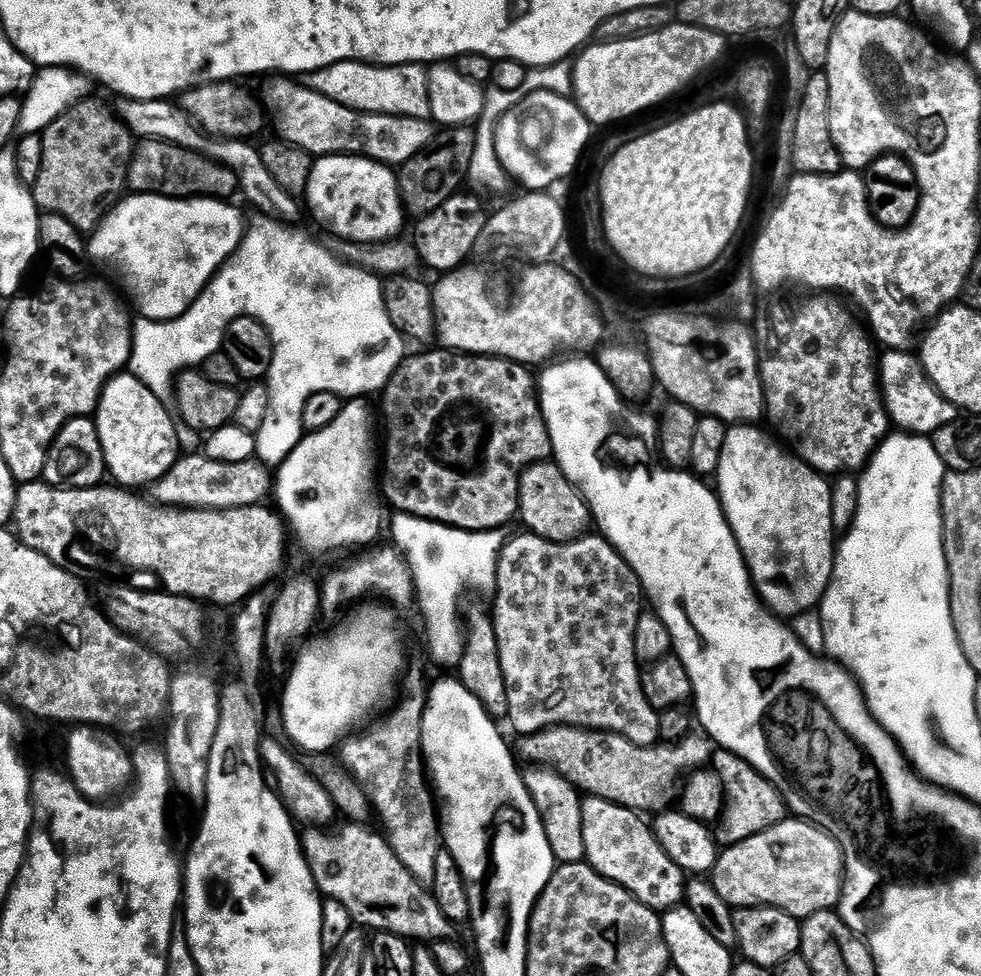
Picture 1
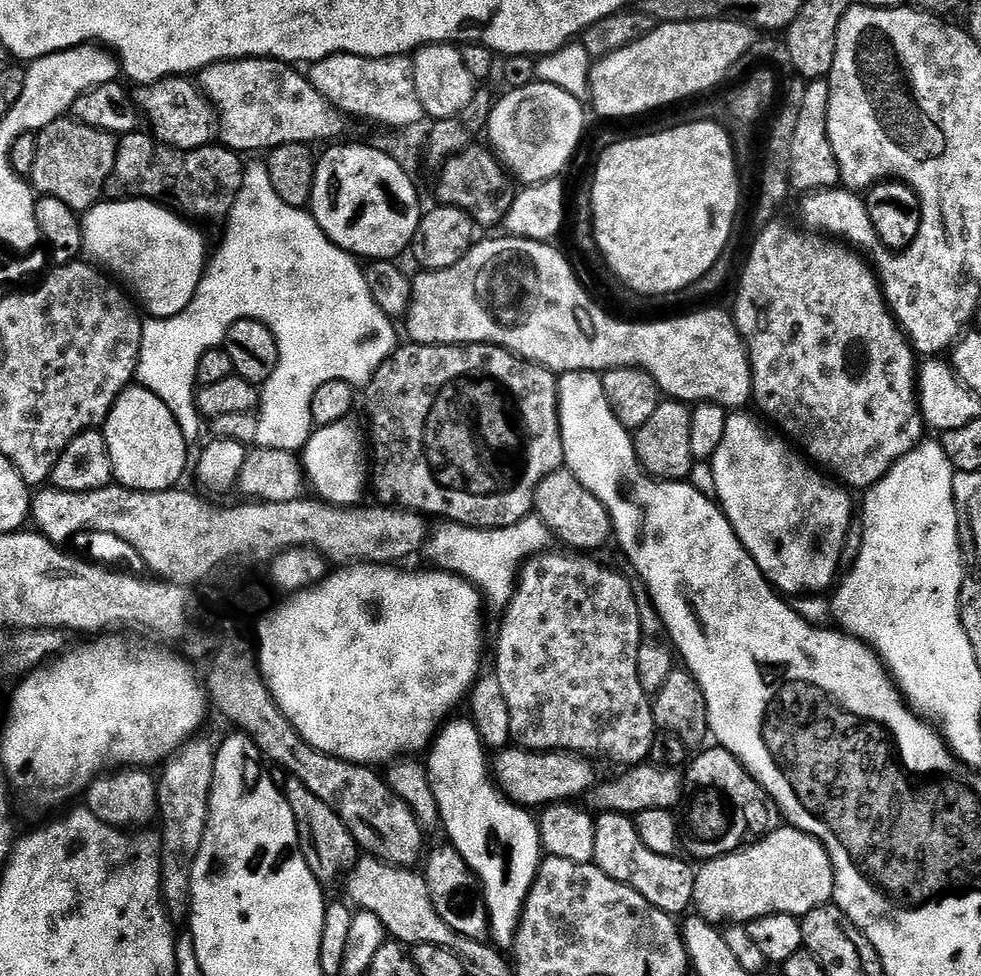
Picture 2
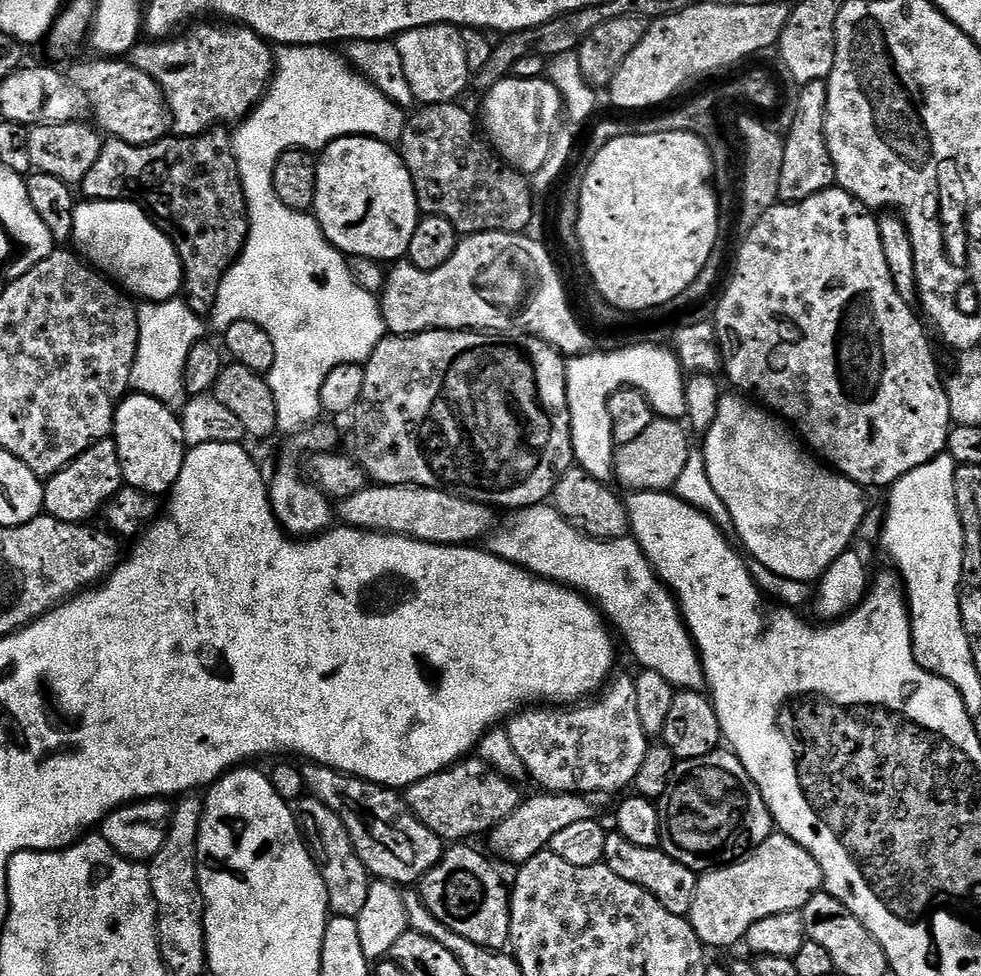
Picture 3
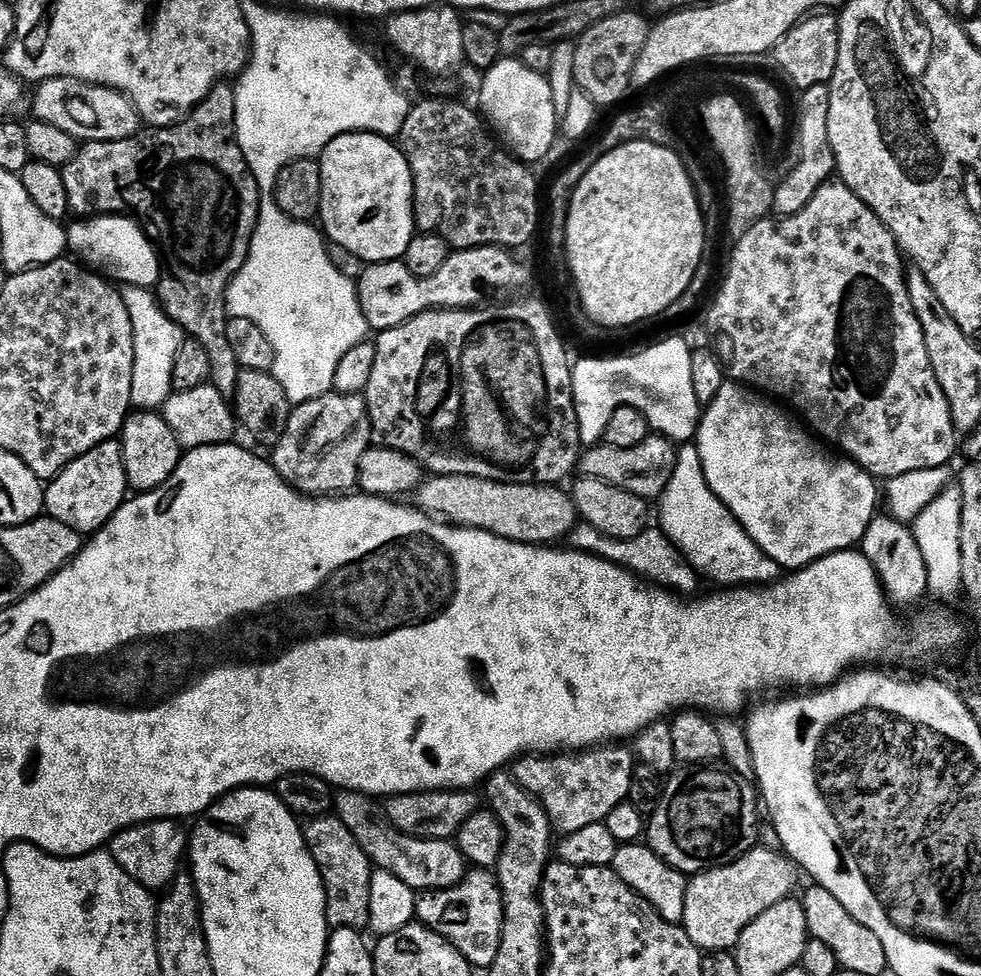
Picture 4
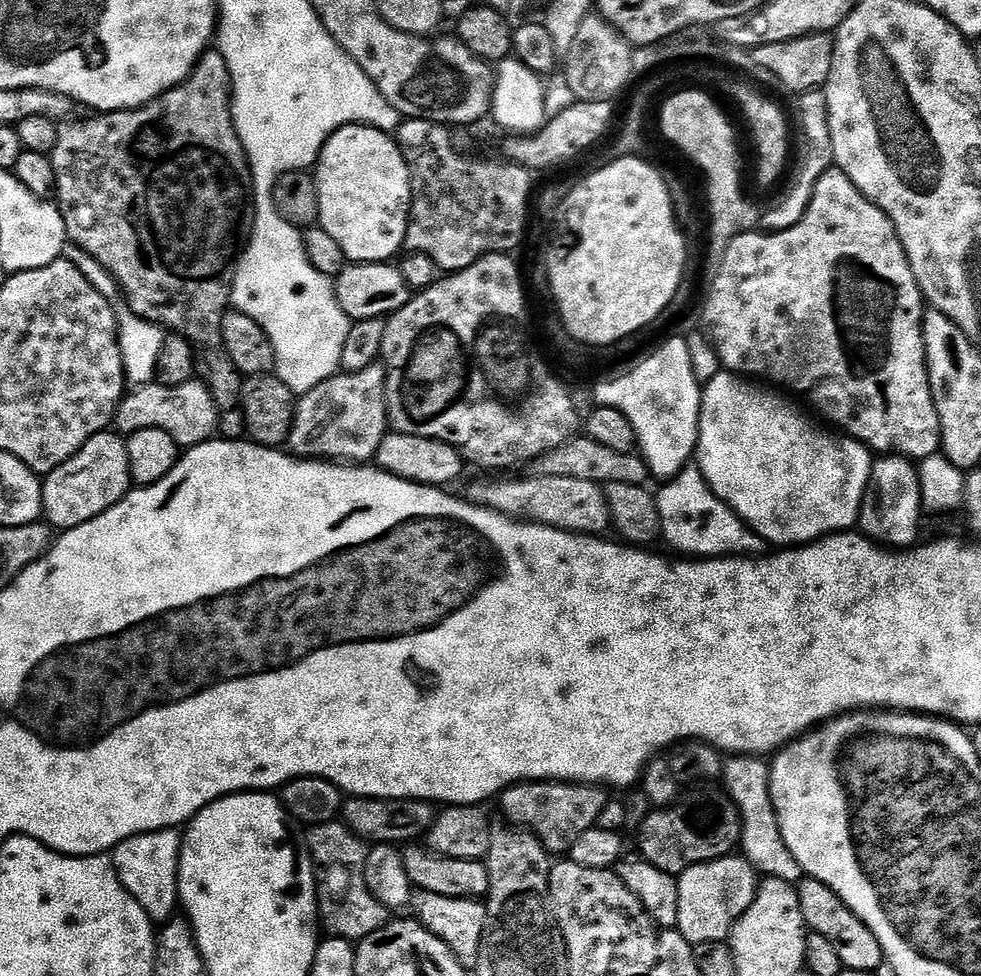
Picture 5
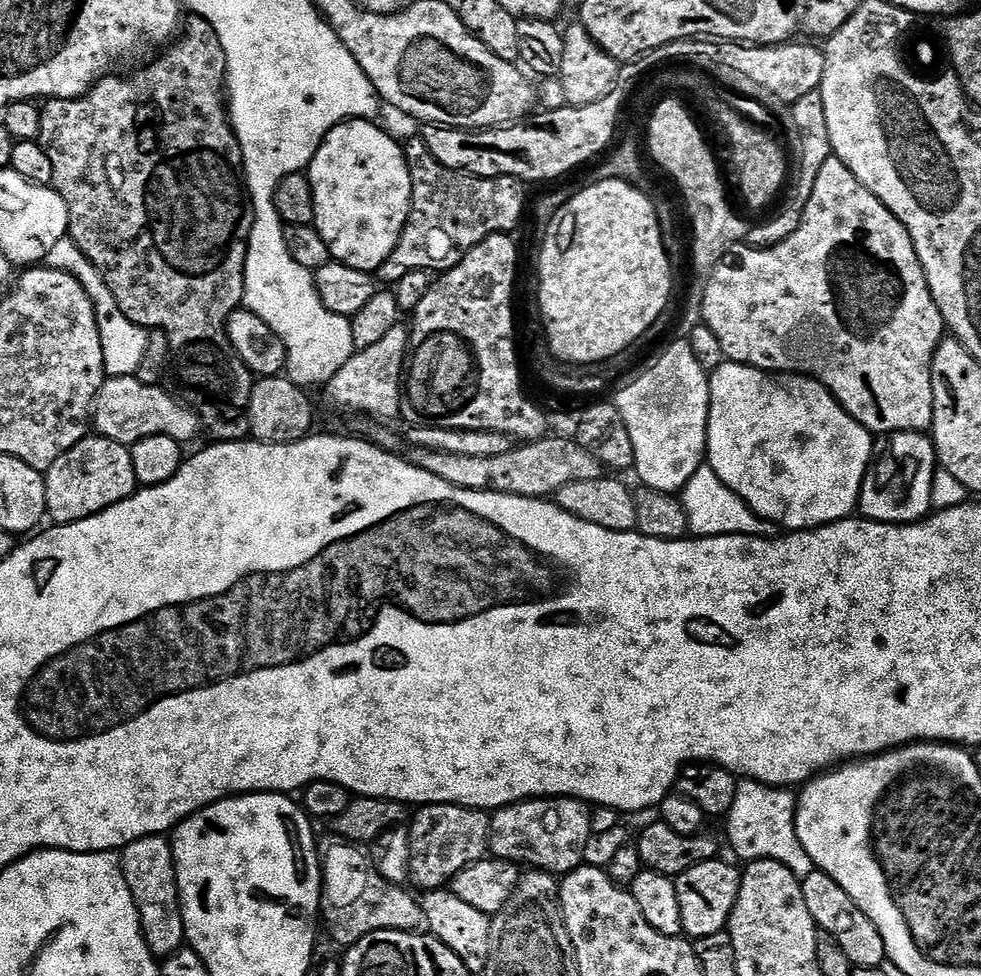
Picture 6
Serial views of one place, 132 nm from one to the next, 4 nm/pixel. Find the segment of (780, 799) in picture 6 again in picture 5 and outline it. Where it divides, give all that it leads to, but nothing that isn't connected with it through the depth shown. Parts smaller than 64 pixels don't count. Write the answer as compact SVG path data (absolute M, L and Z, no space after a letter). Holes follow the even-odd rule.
M732 754L725 759L722 788L740 811L739 847L744 859L752 864L757 873L765 877L796 884L801 879L802 869L782 838L780 817L772 805L771 781L769 765L761 757Z

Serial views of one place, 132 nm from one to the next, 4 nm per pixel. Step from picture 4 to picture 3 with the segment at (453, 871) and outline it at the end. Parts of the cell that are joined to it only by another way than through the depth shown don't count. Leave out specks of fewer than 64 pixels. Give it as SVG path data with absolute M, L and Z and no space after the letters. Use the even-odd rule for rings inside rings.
M305 763L302 773L307 795L338 814L342 826L346 826L350 834L358 858L362 858L366 870L377 881L397 886L415 885L442 858L445 841L418 822L418 818L408 811L399 791L345 776L323 764Z

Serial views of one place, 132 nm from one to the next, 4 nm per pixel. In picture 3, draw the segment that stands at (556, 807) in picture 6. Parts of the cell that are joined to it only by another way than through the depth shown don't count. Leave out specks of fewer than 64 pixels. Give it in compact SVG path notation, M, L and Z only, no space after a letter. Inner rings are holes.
M631 679L609 683L603 689L601 700L580 702L575 706L528 706L517 711L507 721L508 737L518 758L522 758L527 779L541 784L544 792L557 792L571 796L595 797L595 792L623 793L627 784L636 780L644 759L648 756L650 737L644 732L638 718L634 684Z

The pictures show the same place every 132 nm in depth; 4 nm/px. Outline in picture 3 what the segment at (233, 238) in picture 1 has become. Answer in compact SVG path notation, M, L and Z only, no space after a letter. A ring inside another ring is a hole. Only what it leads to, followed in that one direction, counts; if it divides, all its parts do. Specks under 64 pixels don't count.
M89 200L77 203L71 243L95 271L137 301L174 300L181 295L184 271L176 247L166 233L156 227L153 217L131 200Z

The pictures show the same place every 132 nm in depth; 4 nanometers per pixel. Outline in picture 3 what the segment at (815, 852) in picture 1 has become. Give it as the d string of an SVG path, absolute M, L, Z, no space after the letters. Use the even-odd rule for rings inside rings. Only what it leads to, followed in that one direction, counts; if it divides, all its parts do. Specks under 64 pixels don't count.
M773 834L747 856L703 873L696 881L686 918L701 944L709 949L728 948L739 940L741 943L754 922L774 914L799 912L821 888L818 862L798 842Z

